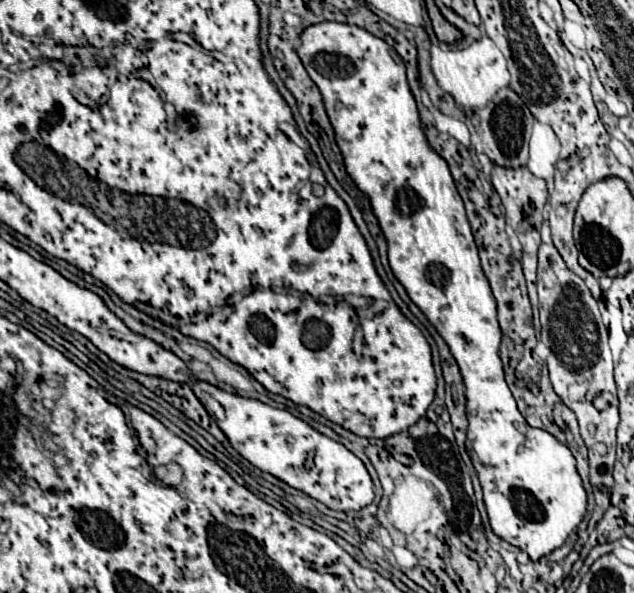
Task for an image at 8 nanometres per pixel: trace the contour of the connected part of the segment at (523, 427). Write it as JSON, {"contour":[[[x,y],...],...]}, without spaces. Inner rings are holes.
{"contour":[[[320,22],[308,26],[302,34],[298,54],[302,54],[302,64],[324,96],[324,106],[334,126],[346,170],[356,186],[370,198],[372,210],[388,240],[388,260],[394,276],[450,346],[450,352],[460,366],[466,384],[466,414],[470,422],[466,450],[484,490],[490,526],[496,536],[524,550],[532,560],[540,560],[560,548],[568,534],[576,530],[586,514],[588,496],[576,472],[572,452],[546,430],[528,426],[504,380],[502,360],[498,354],[502,332],[496,318],[496,302],[482,272],[464,202],[456,190],[450,168],[446,160],[430,148],[424,136],[418,106],[406,80],[404,60],[382,38],[360,26],[342,22]]]}

